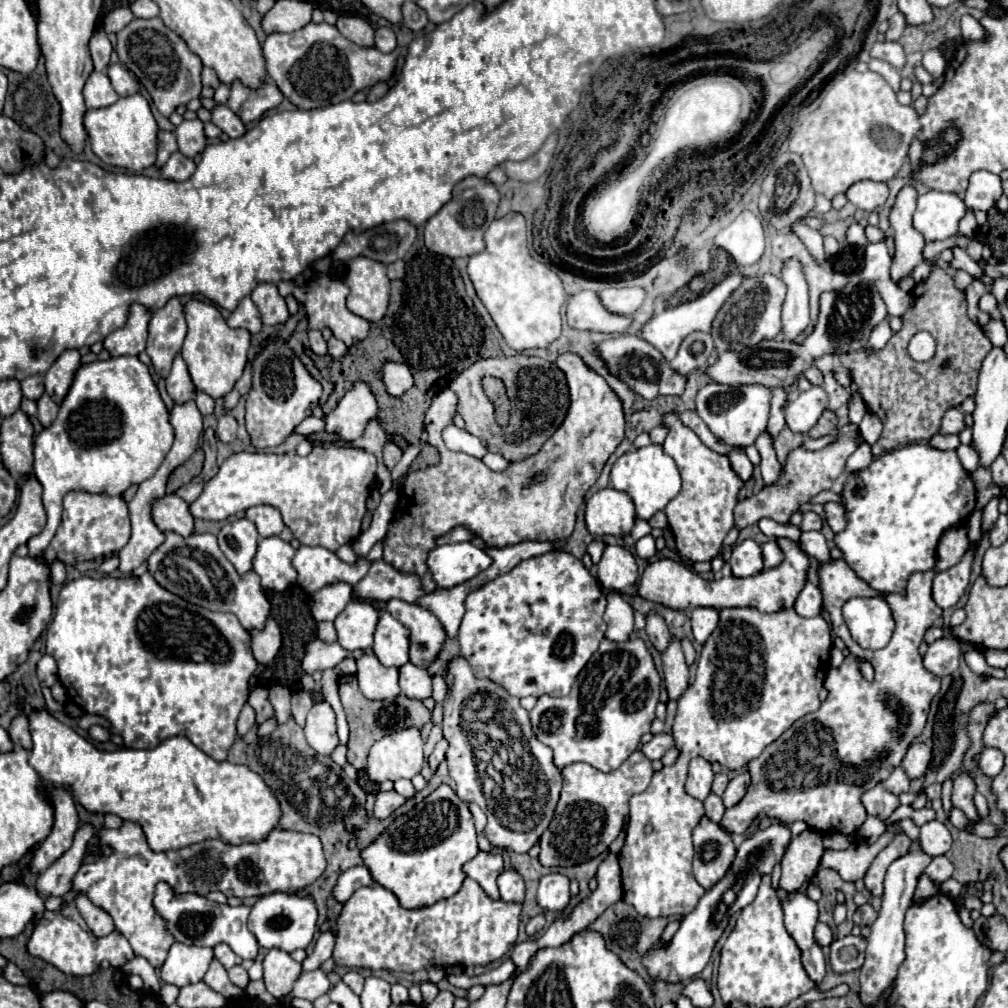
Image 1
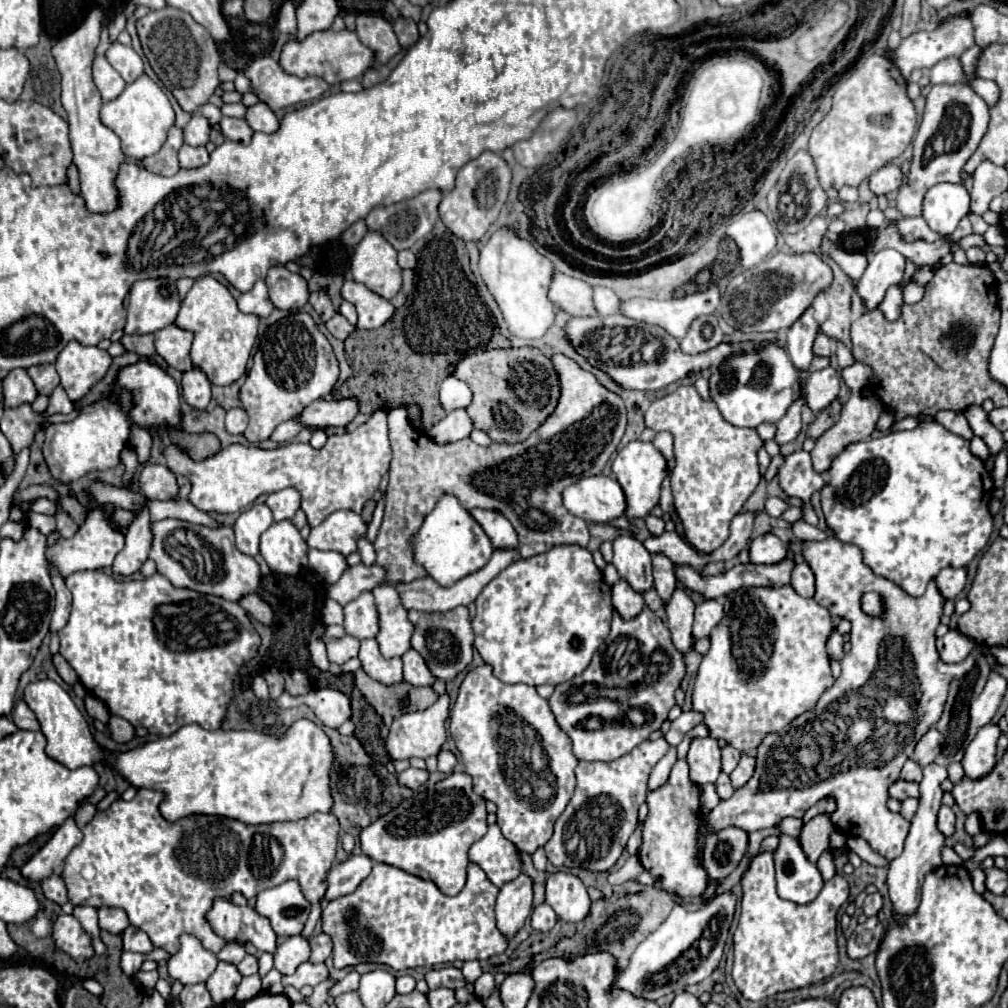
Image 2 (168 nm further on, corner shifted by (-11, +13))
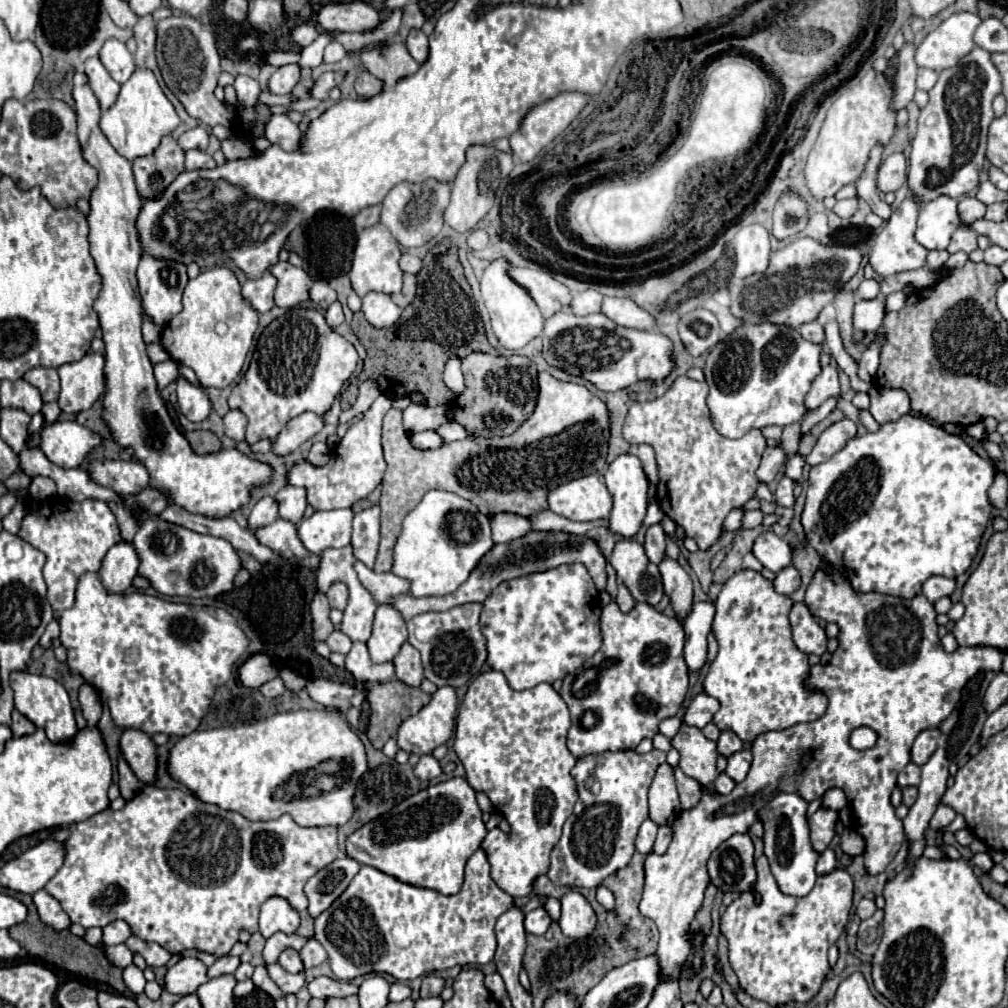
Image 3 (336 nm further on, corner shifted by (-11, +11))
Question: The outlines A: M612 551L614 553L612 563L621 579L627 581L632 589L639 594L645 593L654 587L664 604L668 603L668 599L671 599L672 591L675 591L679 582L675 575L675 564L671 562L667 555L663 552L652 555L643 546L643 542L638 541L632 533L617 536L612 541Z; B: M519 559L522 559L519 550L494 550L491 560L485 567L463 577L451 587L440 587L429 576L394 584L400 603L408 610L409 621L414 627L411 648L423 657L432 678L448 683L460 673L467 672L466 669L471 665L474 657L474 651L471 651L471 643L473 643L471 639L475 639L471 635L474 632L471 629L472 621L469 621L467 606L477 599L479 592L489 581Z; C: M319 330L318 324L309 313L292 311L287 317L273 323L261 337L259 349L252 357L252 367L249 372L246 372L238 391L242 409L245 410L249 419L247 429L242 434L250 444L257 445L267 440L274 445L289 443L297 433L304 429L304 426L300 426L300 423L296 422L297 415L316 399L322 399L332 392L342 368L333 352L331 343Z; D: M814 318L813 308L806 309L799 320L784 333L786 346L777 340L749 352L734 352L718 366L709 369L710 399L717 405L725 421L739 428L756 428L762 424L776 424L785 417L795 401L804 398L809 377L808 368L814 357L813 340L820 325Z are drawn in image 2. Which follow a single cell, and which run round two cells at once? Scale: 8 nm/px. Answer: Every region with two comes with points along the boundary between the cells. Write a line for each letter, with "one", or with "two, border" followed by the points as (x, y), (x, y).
A: two, border (652, 555), (651, 573), (654, 586)
B: two, border (466, 606), (459, 604), (448, 610), (433, 612), (408, 610)
C: two, border (295, 418), (289, 418), (281, 422), (271, 432), (269, 440)
D: two, border (787, 346), (792, 362), (807, 370)

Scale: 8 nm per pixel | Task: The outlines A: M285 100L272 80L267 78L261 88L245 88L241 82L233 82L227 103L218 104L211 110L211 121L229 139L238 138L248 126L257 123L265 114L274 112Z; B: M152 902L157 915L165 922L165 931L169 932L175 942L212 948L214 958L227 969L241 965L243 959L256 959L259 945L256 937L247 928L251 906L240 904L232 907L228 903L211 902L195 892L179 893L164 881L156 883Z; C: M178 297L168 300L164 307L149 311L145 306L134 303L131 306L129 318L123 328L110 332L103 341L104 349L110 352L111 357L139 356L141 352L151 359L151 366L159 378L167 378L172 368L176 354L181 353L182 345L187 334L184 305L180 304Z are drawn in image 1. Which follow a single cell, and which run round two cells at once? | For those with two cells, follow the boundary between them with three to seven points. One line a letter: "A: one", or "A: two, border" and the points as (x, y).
A: two, border (227, 103), (227, 106), (247, 126)
B: two, border (213, 949), (218, 943), (222, 942), (243, 958)
C: two, border (153, 313), (148, 320), (145, 350)

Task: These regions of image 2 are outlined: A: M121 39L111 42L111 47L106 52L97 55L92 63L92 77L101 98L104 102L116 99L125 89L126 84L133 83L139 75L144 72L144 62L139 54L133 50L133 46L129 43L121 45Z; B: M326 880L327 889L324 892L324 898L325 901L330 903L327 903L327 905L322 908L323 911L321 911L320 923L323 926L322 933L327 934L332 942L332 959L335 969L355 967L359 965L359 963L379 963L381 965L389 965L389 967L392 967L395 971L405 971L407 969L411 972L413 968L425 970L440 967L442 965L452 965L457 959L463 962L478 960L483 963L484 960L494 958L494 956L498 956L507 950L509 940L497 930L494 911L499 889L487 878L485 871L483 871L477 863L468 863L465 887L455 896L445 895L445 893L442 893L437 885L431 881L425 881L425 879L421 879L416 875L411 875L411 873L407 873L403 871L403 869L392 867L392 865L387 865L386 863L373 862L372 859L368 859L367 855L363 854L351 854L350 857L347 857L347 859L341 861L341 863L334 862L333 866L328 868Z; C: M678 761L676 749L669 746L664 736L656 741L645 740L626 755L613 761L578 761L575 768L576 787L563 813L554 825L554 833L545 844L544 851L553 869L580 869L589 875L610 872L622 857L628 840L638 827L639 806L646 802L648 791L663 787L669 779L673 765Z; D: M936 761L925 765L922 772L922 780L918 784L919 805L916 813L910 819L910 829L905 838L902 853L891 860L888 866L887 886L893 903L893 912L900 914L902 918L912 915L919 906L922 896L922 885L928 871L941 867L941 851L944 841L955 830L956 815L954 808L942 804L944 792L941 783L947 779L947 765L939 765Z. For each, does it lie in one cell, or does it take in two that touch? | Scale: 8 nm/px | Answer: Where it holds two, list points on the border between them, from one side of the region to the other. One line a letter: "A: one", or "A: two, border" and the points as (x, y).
A: two, border (104, 53), (106, 60), (118, 72), (125, 84)
B: two, border (374, 862), (370, 871), (353, 890), (329, 901)
C: two, border (670, 748), (652, 767), (647, 781), (648, 790)
D: two, border (942, 804), (938, 808), (935, 822), (938, 830), (945, 838)

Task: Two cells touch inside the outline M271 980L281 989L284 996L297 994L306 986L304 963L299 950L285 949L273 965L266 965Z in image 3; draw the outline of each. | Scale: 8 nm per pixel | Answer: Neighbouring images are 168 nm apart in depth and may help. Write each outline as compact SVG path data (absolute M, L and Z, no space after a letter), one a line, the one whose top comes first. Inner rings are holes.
M293 948L285 949L279 955L278 962L285 971L292 974L300 973L304 970L304 963L299 954L299 950Z
M279 962L266 966L271 980L281 989L284 996L288 994L297 994L301 991L301 988L306 986L304 970L300 973L292 974L285 971L285 969L279 965Z

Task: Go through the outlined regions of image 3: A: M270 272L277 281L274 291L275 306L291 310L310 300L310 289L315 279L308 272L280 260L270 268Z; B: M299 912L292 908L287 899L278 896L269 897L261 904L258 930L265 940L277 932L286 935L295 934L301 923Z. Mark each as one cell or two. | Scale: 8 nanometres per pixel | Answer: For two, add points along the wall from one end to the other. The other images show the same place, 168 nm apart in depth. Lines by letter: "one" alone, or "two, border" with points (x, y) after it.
A: one
B: one

